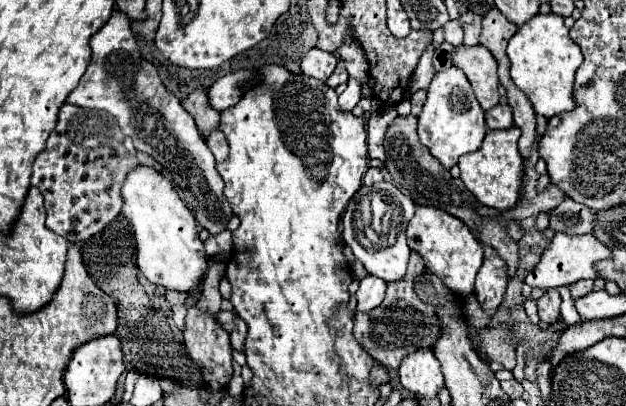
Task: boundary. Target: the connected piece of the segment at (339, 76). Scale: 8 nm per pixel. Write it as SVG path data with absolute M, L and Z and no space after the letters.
M339 60L339 64L337 64L337 68L335 68L335 72L329 76L329 80L325 82L329 88L337 88L339 84L343 84L343 82L347 82L347 70L345 70L345 64L343 64L343 60Z

